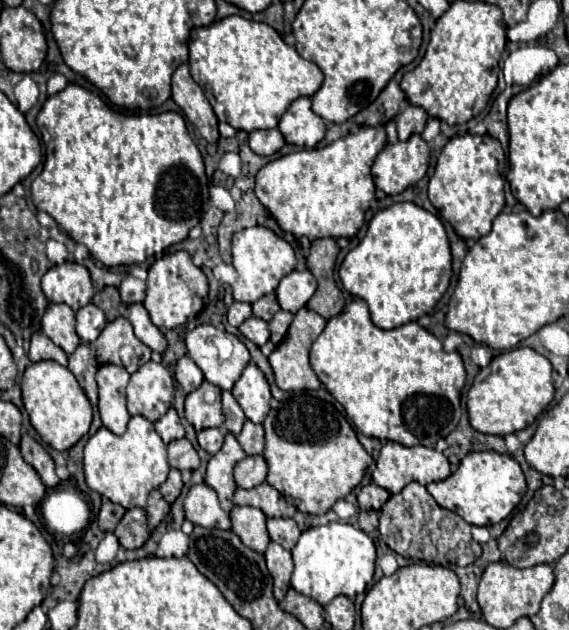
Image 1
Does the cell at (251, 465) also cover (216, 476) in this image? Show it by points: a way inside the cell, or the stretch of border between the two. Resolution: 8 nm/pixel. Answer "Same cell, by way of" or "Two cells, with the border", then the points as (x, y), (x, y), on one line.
Two cells, with the border (239, 487), (236, 484), (236, 481), (234, 480), (233, 471), (236, 467), (236, 464), (240, 460), (243, 460), (247, 455)

